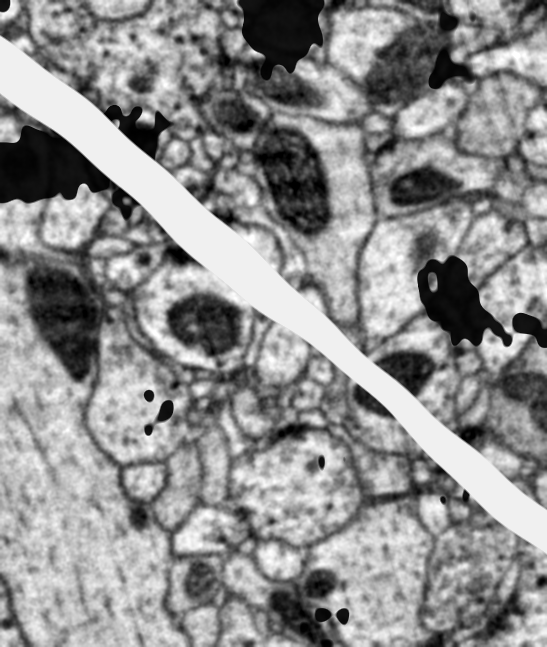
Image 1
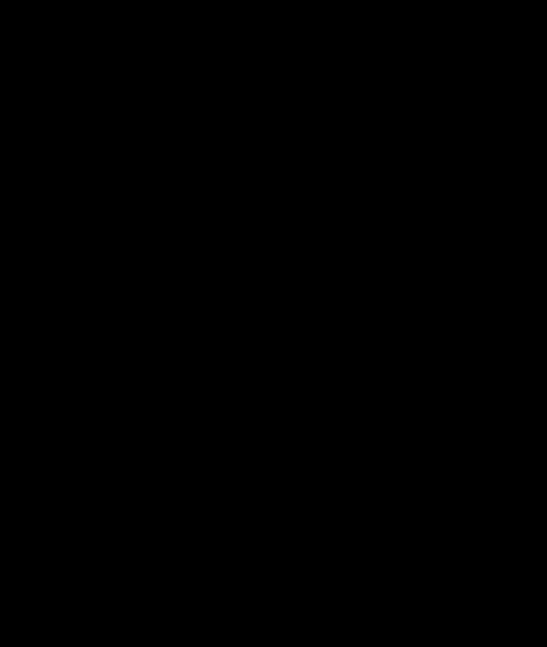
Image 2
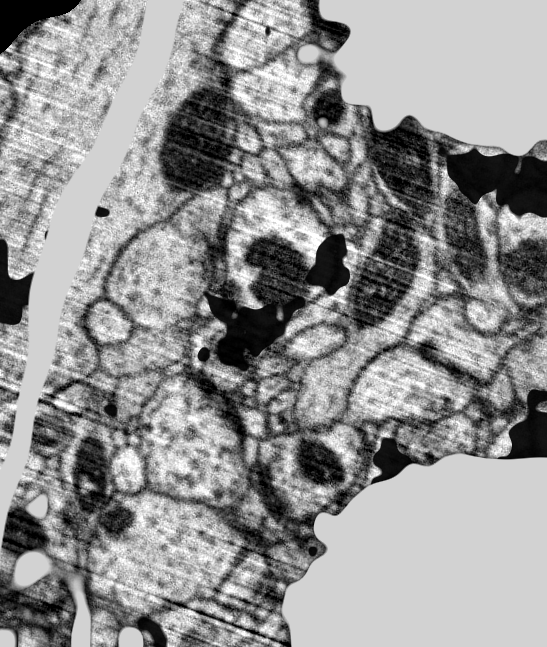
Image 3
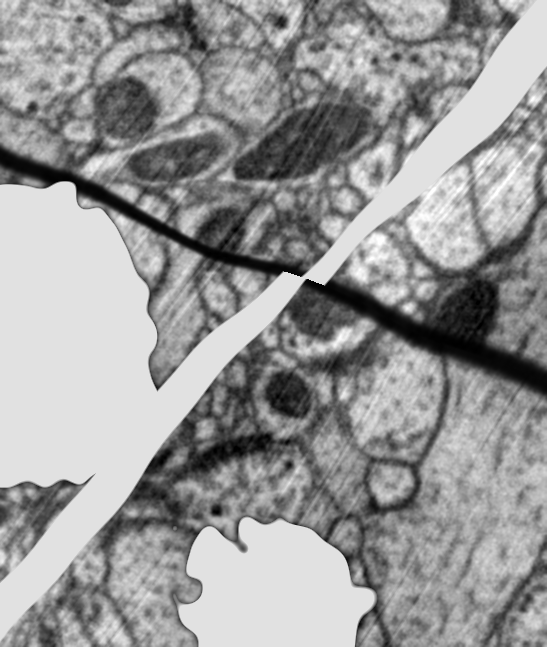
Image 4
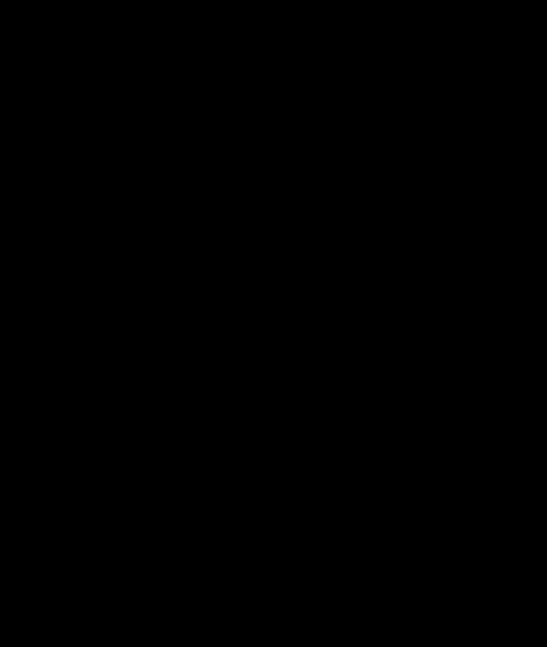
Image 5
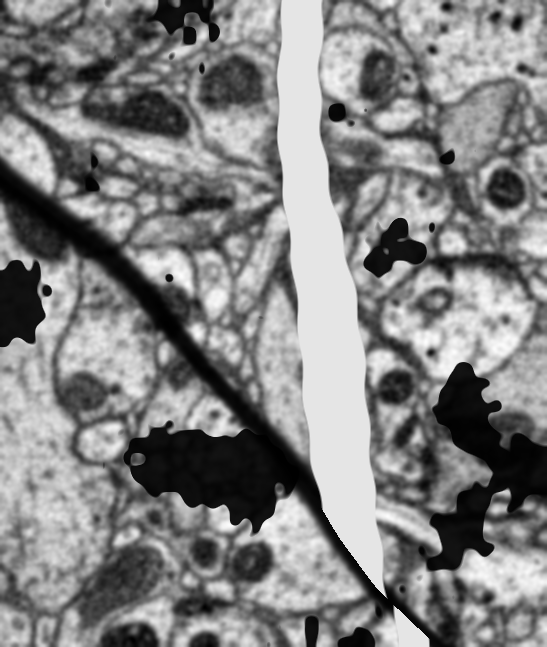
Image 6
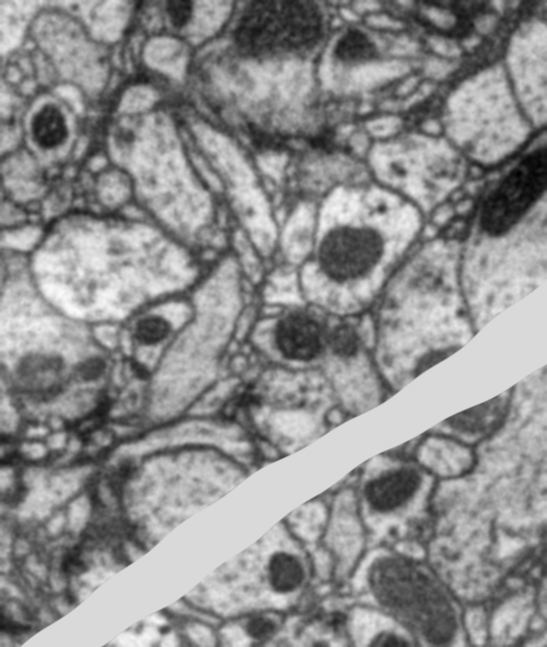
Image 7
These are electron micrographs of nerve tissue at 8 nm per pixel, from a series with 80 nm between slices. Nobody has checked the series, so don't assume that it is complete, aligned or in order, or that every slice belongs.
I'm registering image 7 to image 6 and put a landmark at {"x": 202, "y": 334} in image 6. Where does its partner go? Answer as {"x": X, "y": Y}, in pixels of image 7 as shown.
{"x": 303, "y": 283}

